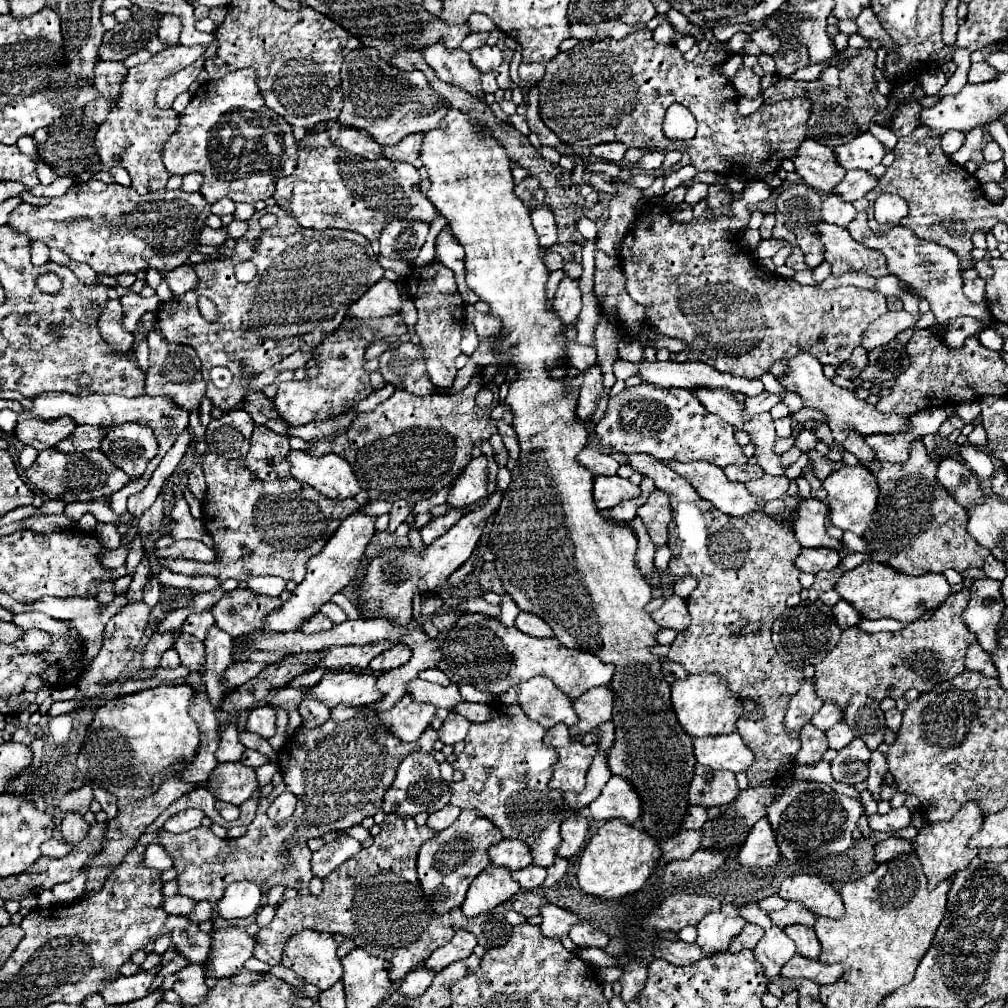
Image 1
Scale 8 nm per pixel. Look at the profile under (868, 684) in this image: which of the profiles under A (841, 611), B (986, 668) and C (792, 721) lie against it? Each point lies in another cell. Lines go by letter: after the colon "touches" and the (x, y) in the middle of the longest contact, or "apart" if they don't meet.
A: touches (850, 626)
B: touches (966, 651)
C: touches (815, 691)

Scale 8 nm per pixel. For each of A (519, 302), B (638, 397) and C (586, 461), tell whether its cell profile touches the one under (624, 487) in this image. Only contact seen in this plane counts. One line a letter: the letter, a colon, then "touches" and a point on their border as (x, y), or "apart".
A: touches (592, 495)
B: apart
C: touches (605, 475)

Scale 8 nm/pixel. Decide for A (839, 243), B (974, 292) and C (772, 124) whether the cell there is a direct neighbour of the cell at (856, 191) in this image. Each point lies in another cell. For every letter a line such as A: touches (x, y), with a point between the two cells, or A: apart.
A: apart
B: apart
C: apart

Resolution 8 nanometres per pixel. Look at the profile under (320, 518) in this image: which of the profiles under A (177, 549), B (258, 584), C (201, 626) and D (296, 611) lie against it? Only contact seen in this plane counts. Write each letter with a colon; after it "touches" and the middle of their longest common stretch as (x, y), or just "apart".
A: touches (190, 558)
B: touches (268, 575)
C: apart
D: touches (326, 542)

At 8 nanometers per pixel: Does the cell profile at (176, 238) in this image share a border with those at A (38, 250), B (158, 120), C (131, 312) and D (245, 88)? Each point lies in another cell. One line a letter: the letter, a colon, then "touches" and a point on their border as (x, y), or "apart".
A: touches (42, 241)
B: touches (147, 193)
C: apart
D: touches (204, 198)

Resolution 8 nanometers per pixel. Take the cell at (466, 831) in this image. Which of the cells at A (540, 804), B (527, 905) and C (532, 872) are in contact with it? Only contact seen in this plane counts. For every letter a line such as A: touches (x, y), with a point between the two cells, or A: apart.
A: touches (485, 818)
B: apart
C: apart

